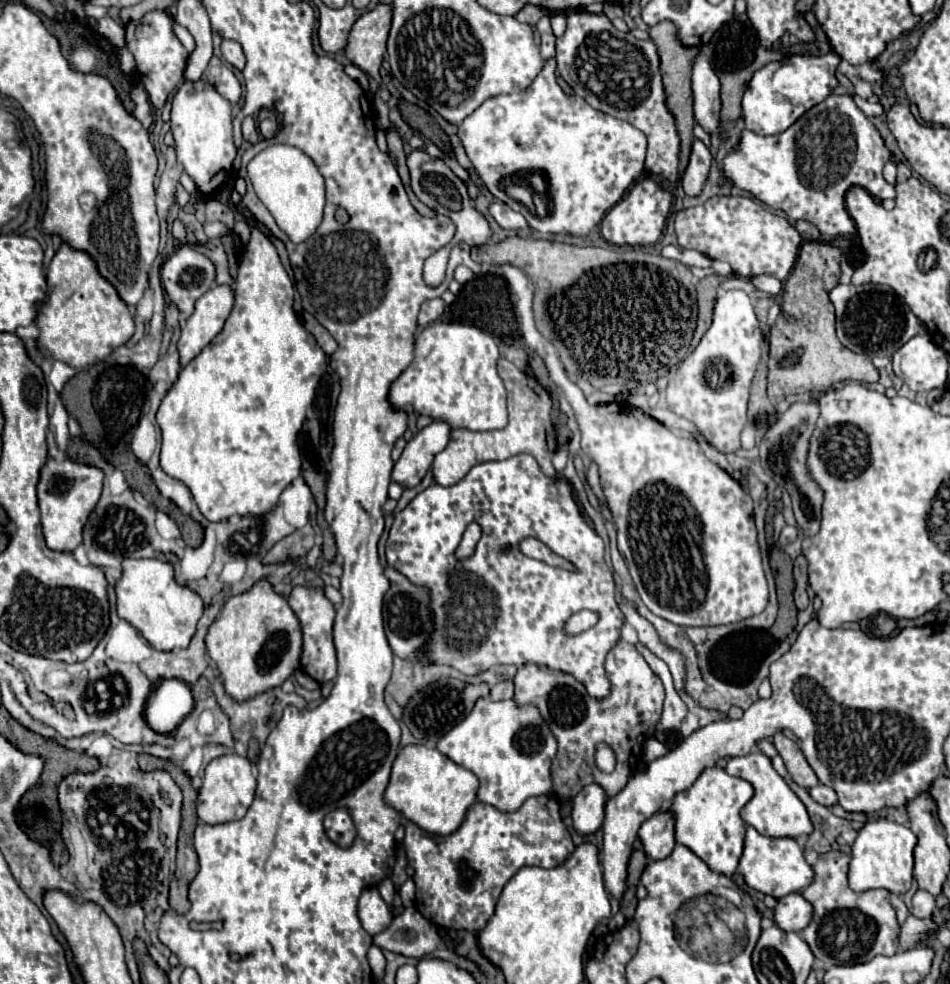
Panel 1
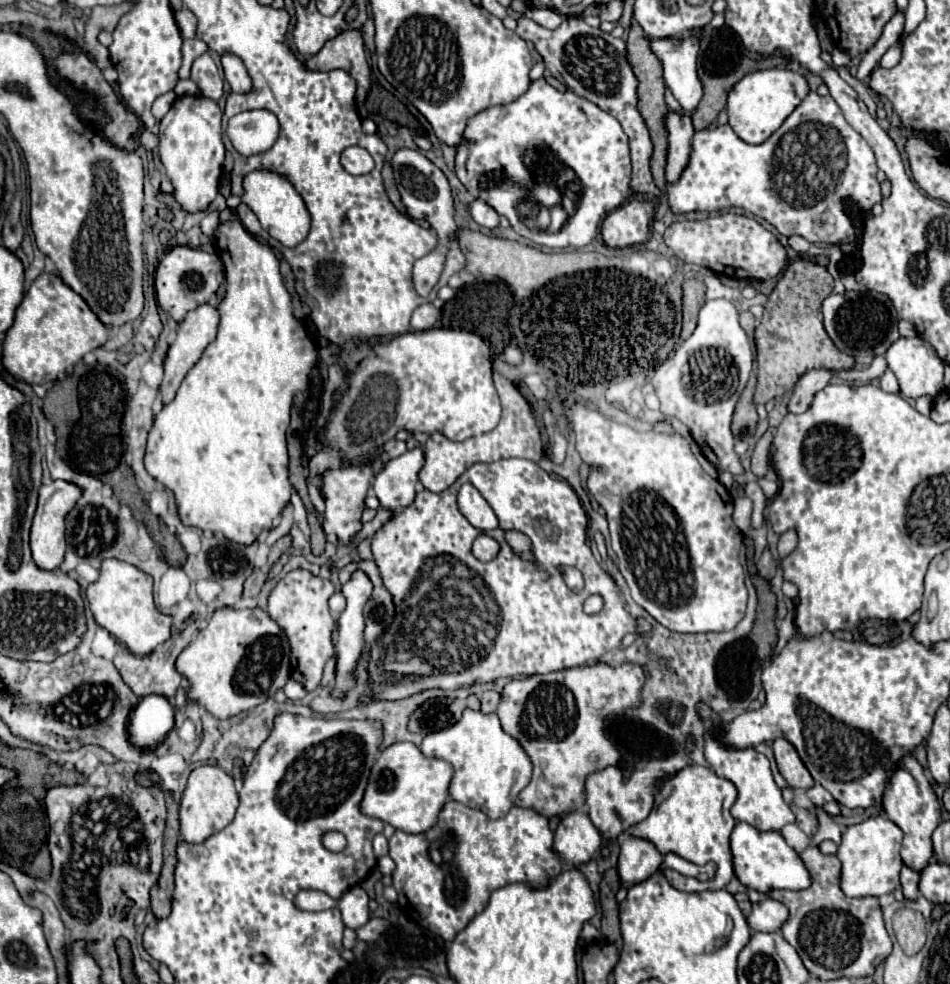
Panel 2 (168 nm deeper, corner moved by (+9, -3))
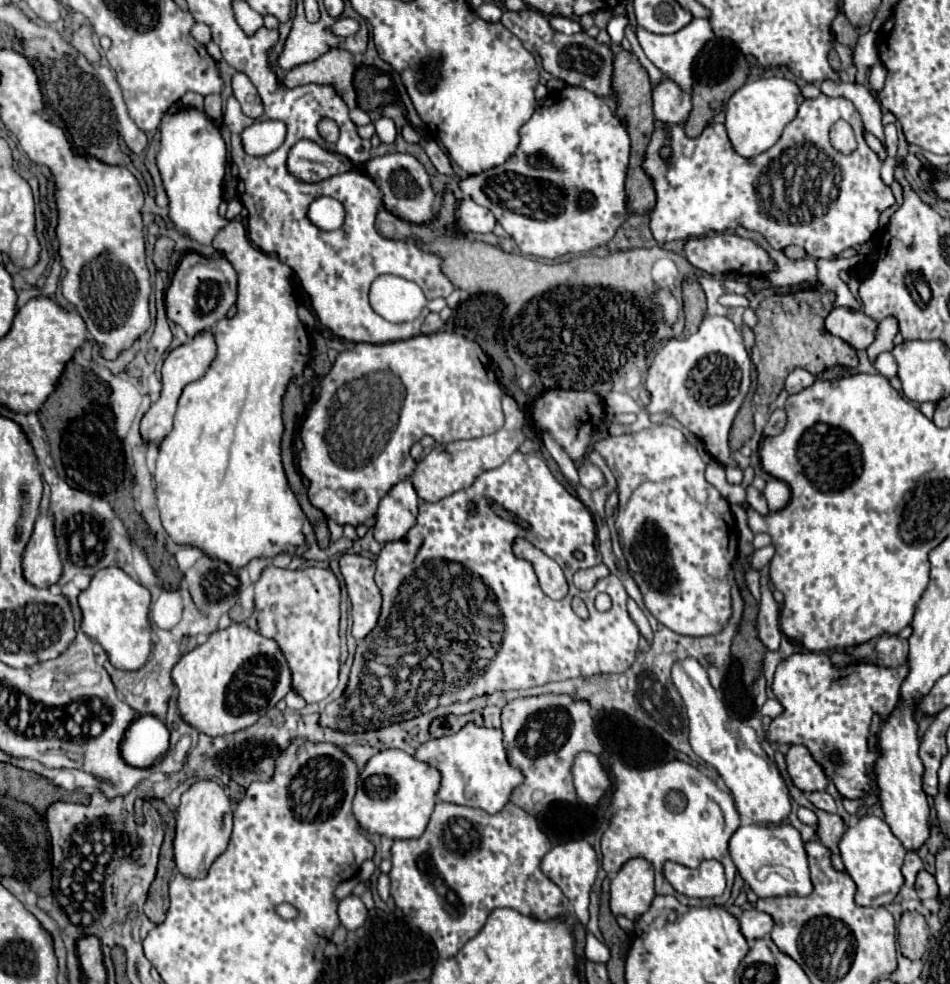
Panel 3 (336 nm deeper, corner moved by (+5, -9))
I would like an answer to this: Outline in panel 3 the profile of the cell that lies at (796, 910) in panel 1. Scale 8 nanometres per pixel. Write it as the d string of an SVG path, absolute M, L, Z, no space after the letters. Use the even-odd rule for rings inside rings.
M752 908L752 910L746 910L746 912L740 916L740 928L742 928L744 938L746 938L748 942L754 942L754 940L758 940L758 938L770 936L770 932L772 932L772 928L774 928L774 920L772 920L770 914Z

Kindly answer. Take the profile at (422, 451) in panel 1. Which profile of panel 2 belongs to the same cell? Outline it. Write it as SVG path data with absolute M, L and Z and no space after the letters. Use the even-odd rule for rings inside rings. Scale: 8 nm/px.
M414 448L400 458L390 460L384 470L374 476L372 488L382 508L392 510L396 514L414 502L414 486L418 482L418 472L422 464L424 450Z

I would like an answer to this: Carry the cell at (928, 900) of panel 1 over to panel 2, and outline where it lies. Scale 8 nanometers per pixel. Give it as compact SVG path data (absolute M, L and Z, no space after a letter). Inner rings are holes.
M902 866L902 874L900 874L900 884L904 890L904 898L908 900L916 900L918 898L918 880L920 874L908 866Z

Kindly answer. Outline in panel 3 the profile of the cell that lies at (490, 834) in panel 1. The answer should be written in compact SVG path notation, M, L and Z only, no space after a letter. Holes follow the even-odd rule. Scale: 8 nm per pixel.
M438 802L434 808L434 814L428 822L426 832L416 840L396 840L392 846L392 870L390 870L390 882L392 882L392 898L396 906L404 912L406 920L416 924L422 932L426 932L440 958L452 958L456 952L474 938L480 928L484 926L488 914L494 908L514 908L526 916L534 916L540 920L550 920L556 916L568 916L570 904L568 898L562 894L562 890L542 872L540 862L546 856L546 852L552 848L548 836L542 832L538 820L524 812L522 808L516 808L514 804L506 804L502 812L488 814L480 808L468 808L458 806L450 802ZM434 864L442 876L442 880L422 880L422 866Z

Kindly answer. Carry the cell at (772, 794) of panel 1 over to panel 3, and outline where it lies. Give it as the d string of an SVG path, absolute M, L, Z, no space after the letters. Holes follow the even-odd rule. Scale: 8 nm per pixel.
M686 658L676 662L672 680L688 706L692 750L718 770L734 796L738 814L750 818L752 824L782 824L790 814L790 796L776 764L762 750L756 732L728 714L722 698L710 686L706 670L696 660Z

